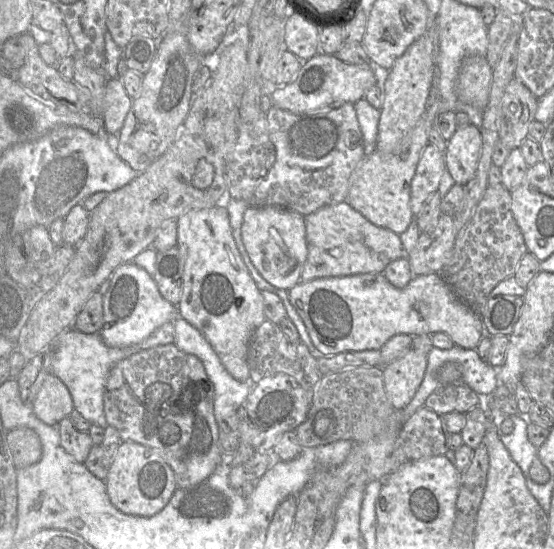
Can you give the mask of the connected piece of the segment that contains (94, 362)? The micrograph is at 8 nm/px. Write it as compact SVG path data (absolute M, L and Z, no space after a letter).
M74 328L61 332L52 340L51 345L54 346L52 373L68 388L74 409L92 425L102 428L108 426L104 413L103 394L110 370L119 361L141 350L141 346L109 347L104 343L99 333L86 334Z

